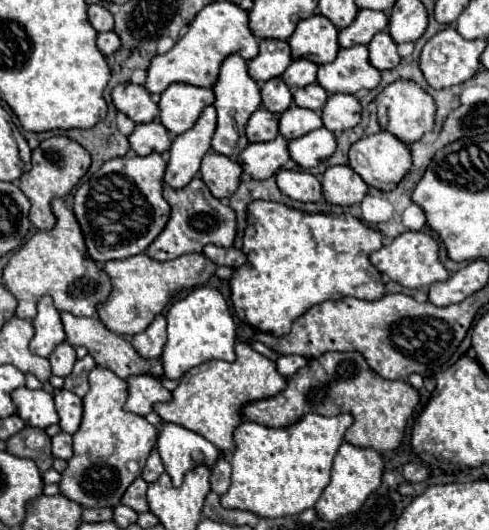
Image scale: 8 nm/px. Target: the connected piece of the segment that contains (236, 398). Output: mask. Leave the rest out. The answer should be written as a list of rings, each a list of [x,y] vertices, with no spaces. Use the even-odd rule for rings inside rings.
[[[237,341],[235,353],[237,353],[235,362],[211,360],[189,369],[181,377],[177,389],[173,391],[173,401],[157,403],[153,407],[153,411],[157,411],[165,423],[177,423],[185,429],[203,435],[221,453],[235,449],[233,429],[241,423],[239,415],[241,405],[255,399],[273,397],[279,391],[283,391],[283,387],[287,387],[287,379],[277,373],[275,361],[257,353],[249,343]]]

